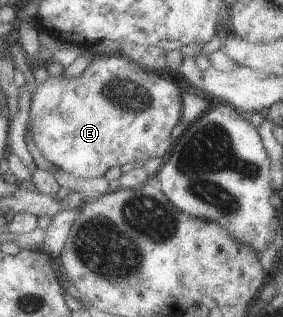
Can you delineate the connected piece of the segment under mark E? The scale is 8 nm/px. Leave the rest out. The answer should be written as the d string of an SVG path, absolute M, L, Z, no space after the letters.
M122 54L113 56L107 55L106 57L91 58L91 62L88 65L86 71L80 76L62 75L50 76L47 84L39 84L38 91L34 95L34 100L31 104L31 116L29 118L30 130L34 134L34 142L41 150L42 154L58 168L63 168L67 172L81 176L87 179L96 179L105 177L108 171L115 167L125 166L125 164L141 161L143 163L149 162L153 158L165 158L169 156L175 149L177 141L173 137L173 130L177 126L184 124L185 114L185 93L179 91L179 84L171 78L165 78L161 76L157 71L148 71L138 62L135 62L129 57L125 57Z

